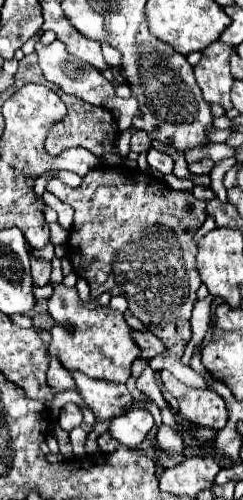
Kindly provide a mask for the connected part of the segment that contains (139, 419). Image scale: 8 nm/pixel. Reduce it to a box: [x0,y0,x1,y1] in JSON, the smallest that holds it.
[109,410,153,446]

